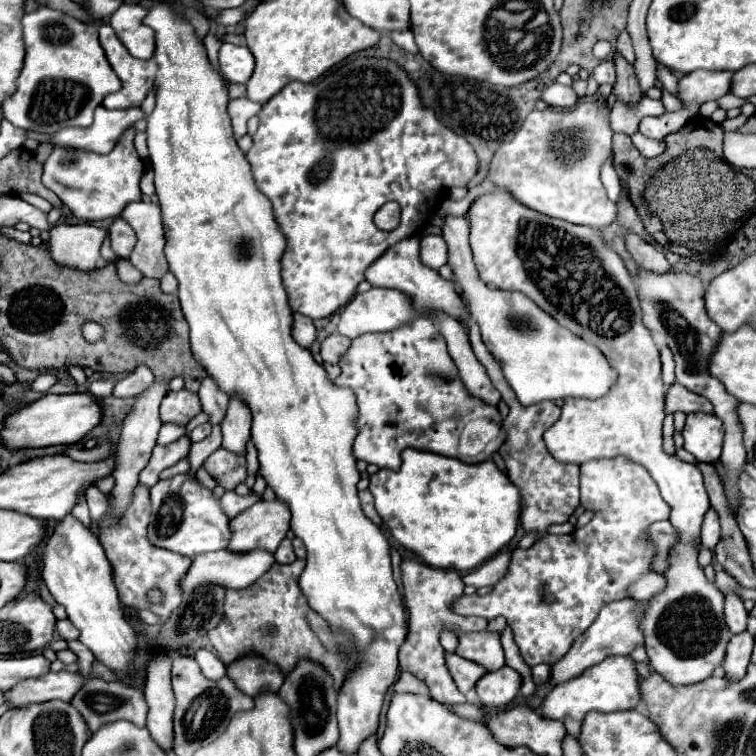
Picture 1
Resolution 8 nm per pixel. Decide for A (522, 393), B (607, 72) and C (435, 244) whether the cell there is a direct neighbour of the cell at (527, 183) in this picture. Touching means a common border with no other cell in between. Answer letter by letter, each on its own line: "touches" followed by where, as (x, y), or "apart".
A: touches (454, 216)
B: apart
C: apart

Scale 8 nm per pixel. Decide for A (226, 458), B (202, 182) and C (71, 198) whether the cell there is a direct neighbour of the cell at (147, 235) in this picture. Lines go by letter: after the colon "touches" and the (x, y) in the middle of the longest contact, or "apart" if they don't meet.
A: apart
B: touches (164, 238)
C: touches (129, 204)

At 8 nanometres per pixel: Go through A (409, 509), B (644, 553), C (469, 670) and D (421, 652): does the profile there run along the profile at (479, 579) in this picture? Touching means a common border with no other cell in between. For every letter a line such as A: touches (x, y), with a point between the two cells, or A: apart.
A: touches (483, 562)
B: touches (505, 570)
C: apart
D: touches (462, 580)

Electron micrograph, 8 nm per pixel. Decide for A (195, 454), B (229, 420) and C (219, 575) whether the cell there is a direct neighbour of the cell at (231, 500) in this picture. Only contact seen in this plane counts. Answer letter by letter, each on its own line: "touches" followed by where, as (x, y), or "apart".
A: apart
B: apart
C: apart

